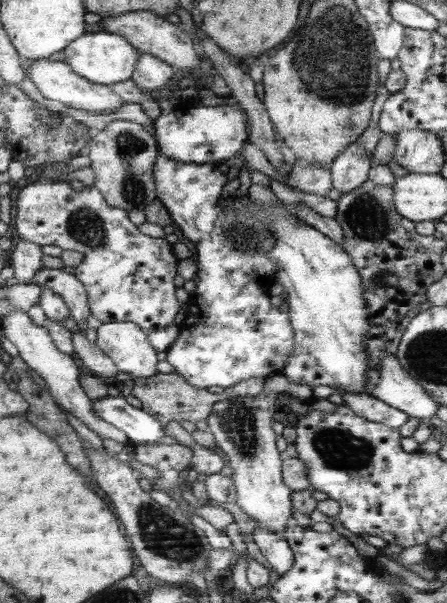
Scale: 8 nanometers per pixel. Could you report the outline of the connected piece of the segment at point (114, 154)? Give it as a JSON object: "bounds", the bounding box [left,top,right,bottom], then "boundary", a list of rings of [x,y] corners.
{"bounds":[87,120,158,210],"boundary":[[[116,120],[109,123],[103,130],[95,131],[93,140],[89,141],[87,155],[91,159],[90,167],[95,171],[94,184],[104,194],[109,206],[123,210],[144,210],[156,198],[156,186],[153,178],[153,169],[158,157],[156,140],[141,124],[127,120]]]}

